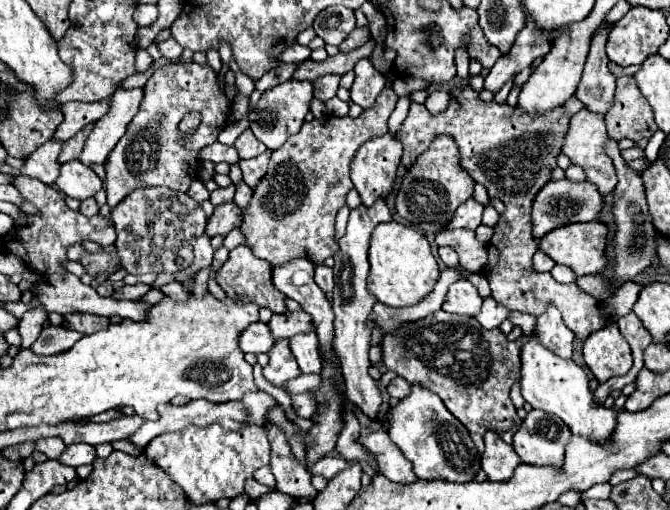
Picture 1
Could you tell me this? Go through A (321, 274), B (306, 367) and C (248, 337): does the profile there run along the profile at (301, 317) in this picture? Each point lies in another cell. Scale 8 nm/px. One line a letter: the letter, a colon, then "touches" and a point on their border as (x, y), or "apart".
A: apart
B: touches (301, 333)
C: touches (271, 331)

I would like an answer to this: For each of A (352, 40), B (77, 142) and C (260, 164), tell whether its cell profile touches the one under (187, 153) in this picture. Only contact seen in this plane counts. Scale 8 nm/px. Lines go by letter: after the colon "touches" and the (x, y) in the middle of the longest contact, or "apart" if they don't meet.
A: apart
B: apart
C: apart

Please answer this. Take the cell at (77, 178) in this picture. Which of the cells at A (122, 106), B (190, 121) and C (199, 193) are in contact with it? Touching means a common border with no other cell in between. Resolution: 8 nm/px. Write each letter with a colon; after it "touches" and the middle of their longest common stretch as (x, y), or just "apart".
A: touches (82, 162)
B: apart
C: apart

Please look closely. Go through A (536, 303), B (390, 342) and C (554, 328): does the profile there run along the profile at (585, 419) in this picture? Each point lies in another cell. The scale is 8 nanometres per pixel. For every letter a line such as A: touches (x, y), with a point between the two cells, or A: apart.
A: touches (524, 312)
B: touches (520, 358)
C: touches (545, 345)

